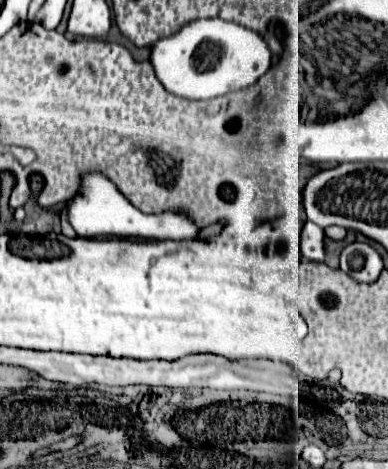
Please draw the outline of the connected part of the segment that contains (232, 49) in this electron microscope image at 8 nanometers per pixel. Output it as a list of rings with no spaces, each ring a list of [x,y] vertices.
[[[197,19],[173,37],[159,39],[151,51],[151,63],[169,93],[185,99],[213,99],[253,85],[269,71],[271,51],[265,39],[247,27],[223,19]]]

